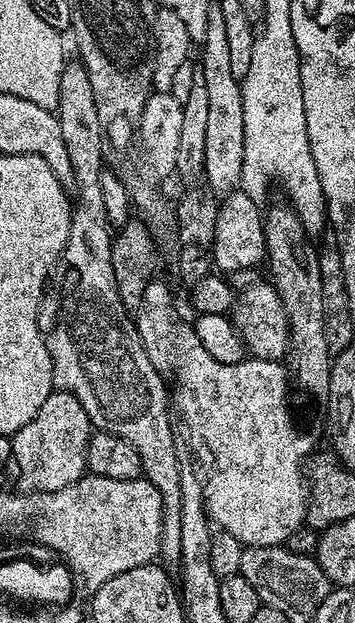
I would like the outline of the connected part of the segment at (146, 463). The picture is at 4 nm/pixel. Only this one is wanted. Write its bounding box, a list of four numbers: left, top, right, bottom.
[37,59,181,562]

